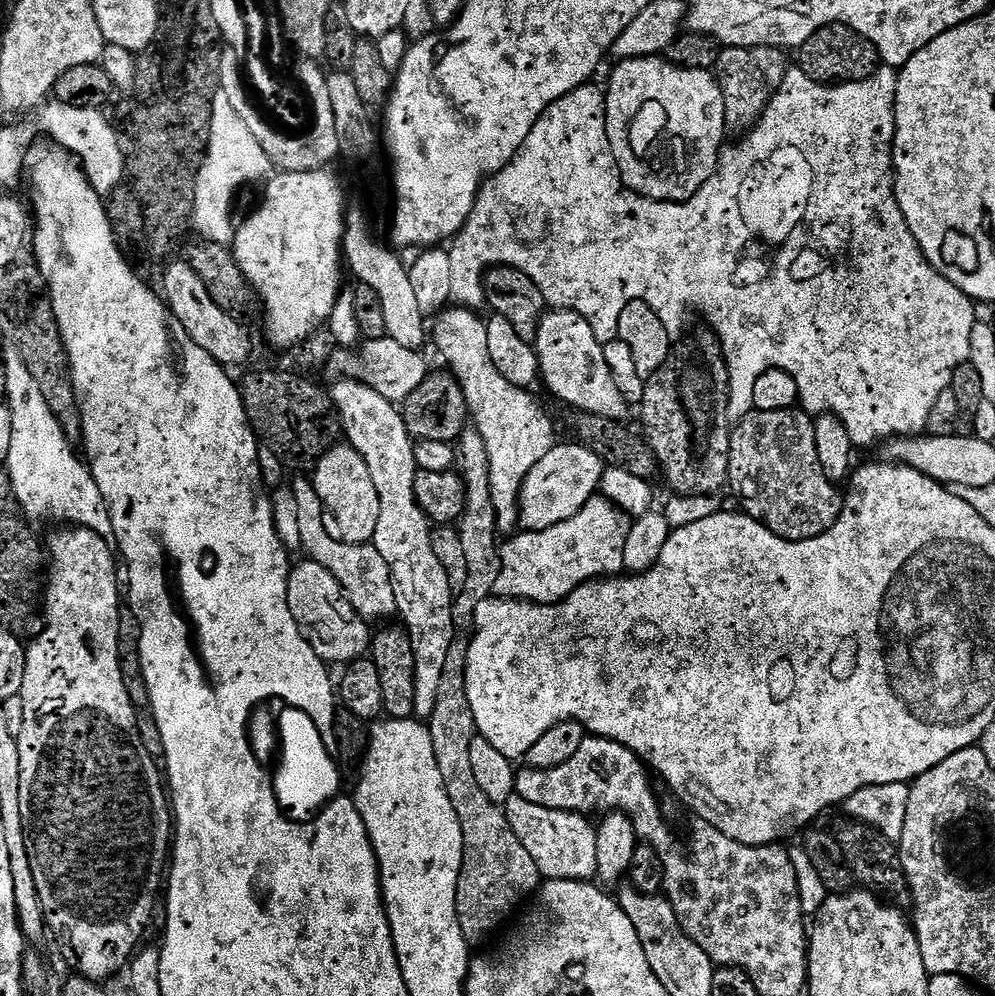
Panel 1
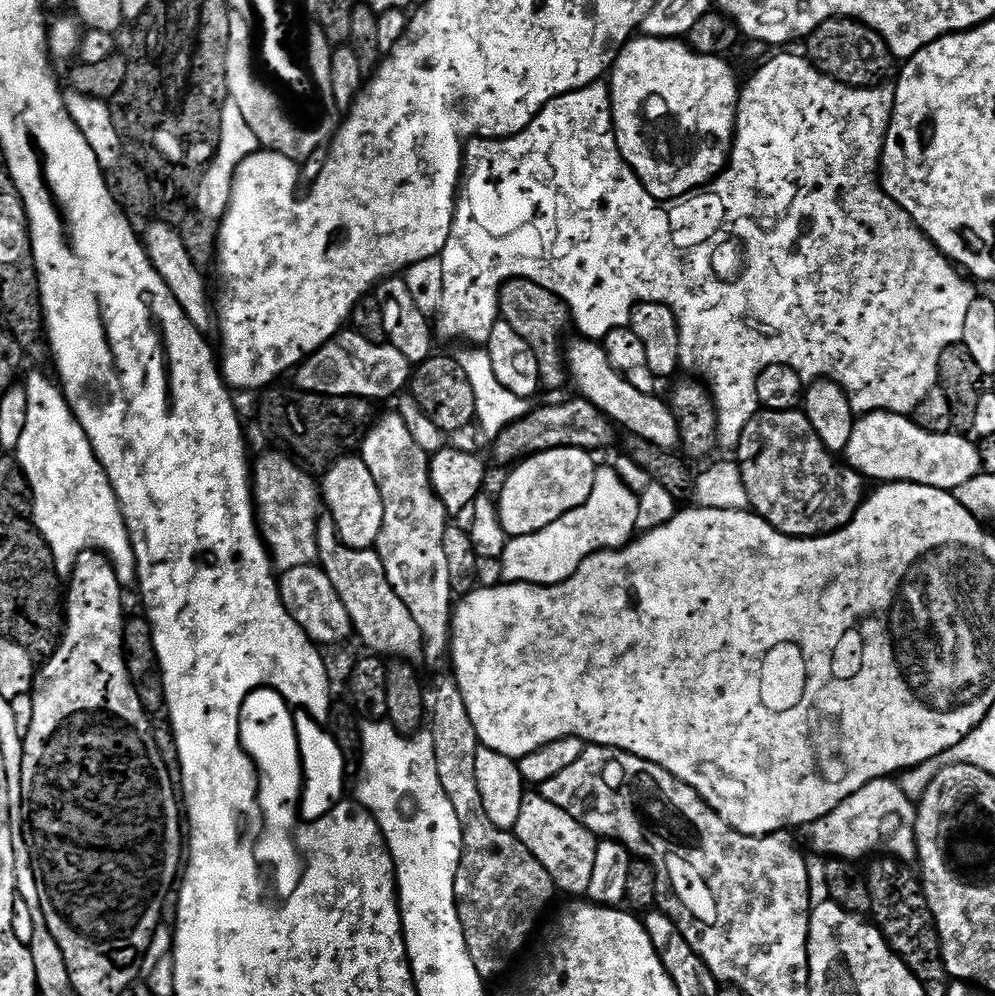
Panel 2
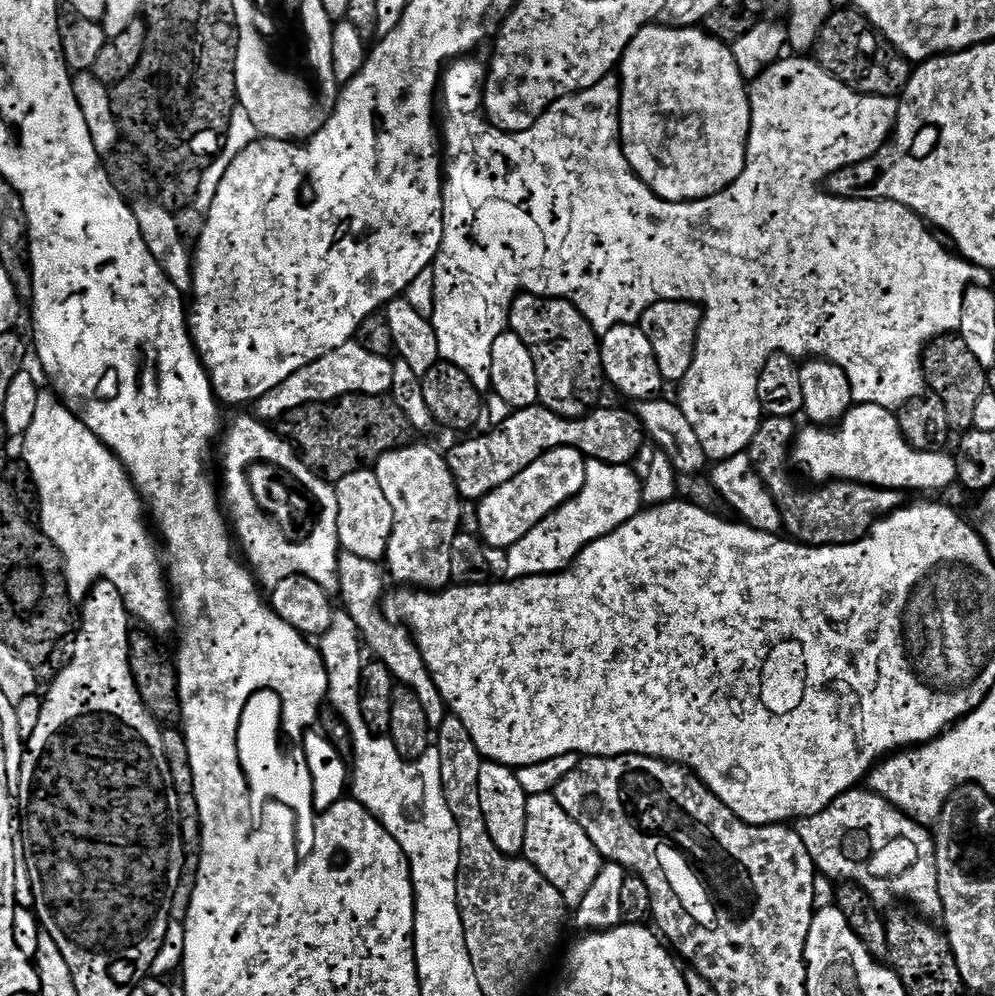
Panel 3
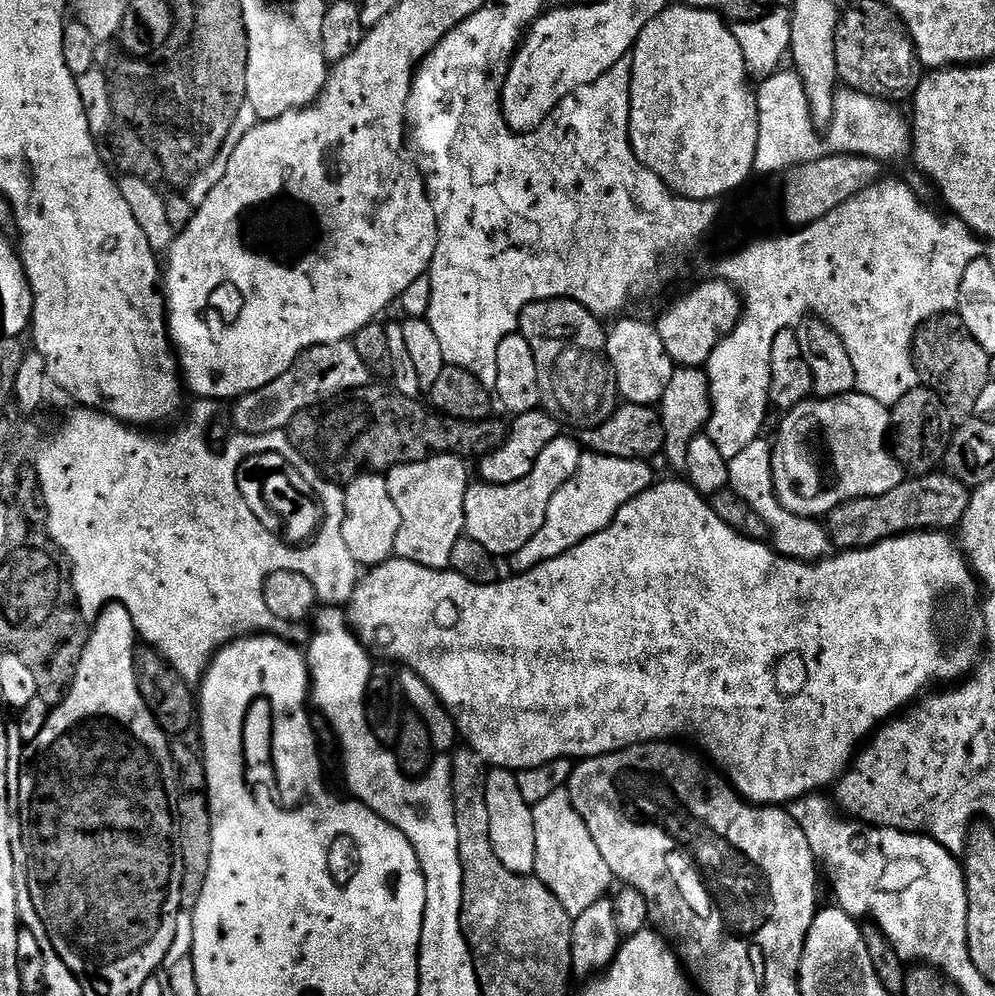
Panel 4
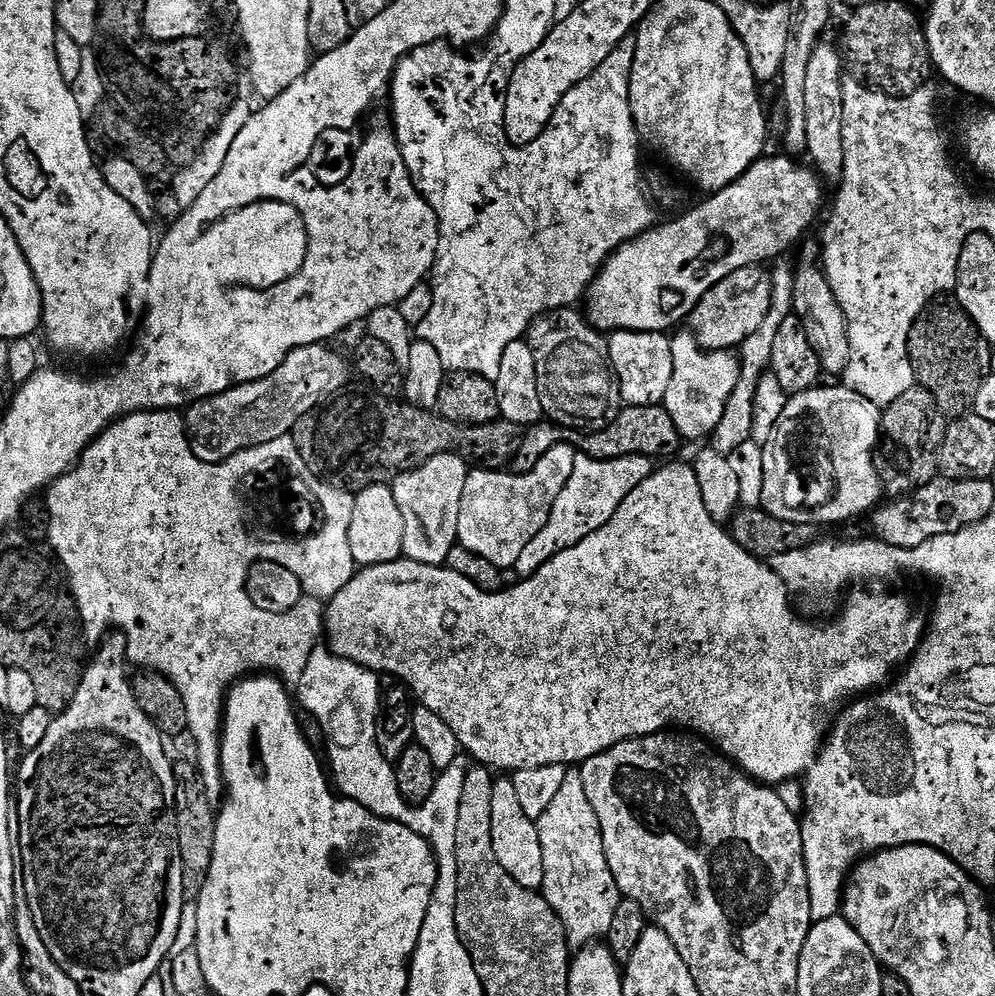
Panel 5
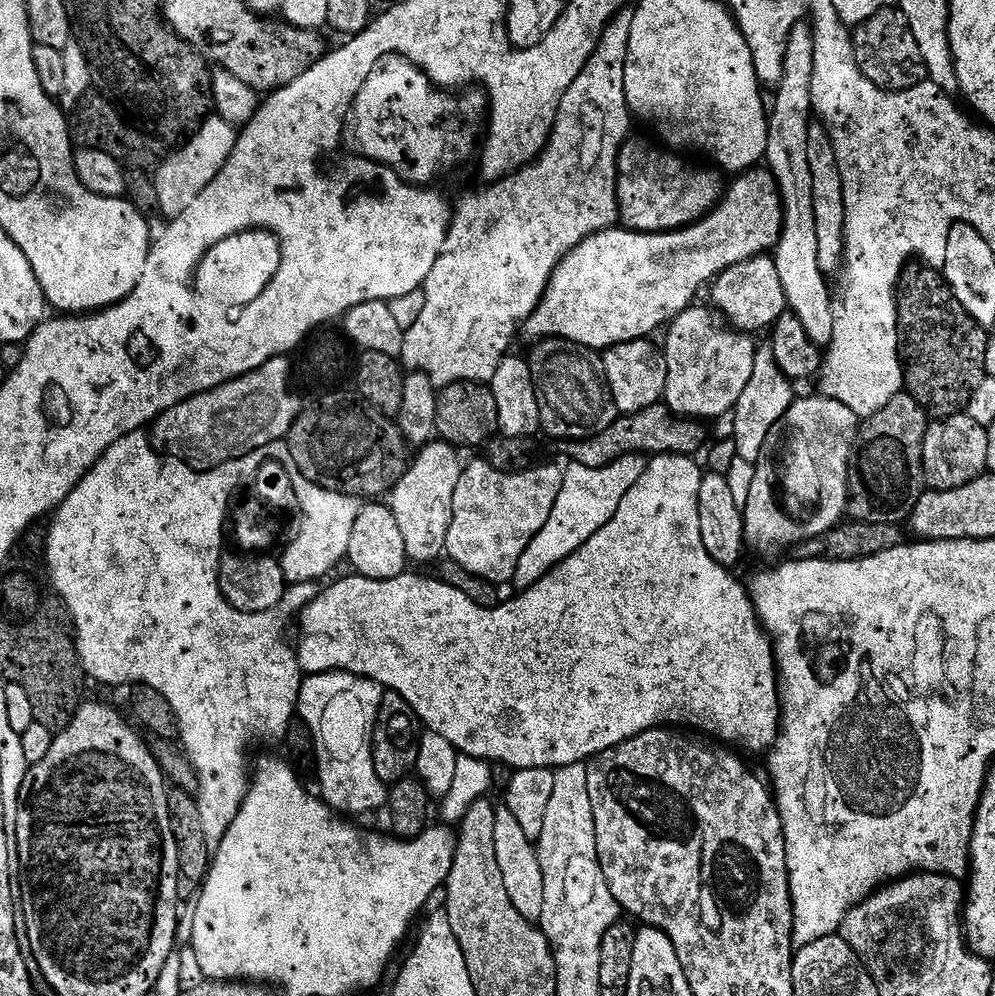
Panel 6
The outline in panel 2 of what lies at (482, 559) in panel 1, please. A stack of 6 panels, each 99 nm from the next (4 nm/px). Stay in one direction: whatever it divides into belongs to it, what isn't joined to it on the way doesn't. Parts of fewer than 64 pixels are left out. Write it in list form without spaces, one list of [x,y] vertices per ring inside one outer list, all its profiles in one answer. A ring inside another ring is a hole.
[[[445,674],[436,684],[436,693],[430,696],[430,731],[434,738],[434,754],[438,758],[438,778],[442,778],[442,790],[446,790],[446,798],[450,798],[451,815],[458,818],[462,826],[464,844],[460,849],[460,865],[456,870],[454,894],[456,909],[462,926],[462,934],[466,938],[466,950],[470,950],[470,958],[474,958],[474,966],[478,974],[485,978],[500,976],[508,968],[508,963],[524,948],[524,943],[532,936],[540,915],[558,896],[555,882],[546,874],[546,870],[520,839],[511,831],[504,831],[494,826],[486,816],[478,792],[477,779],[474,772],[475,754],[481,748],[476,738],[474,722],[466,714],[466,706],[456,688],[456,677]]]

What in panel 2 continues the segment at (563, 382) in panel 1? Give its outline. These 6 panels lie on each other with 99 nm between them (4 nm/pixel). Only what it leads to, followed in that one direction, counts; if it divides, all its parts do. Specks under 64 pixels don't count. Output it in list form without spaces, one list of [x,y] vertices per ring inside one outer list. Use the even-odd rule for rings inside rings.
[[[576,338],[568,348],[566,348],[566,368],[568,371],[571,383],[575,384],[579,392],[577,392],[583,399],[586,399],[595,408],[600,411],[605,418],[614,423],[617,427],[621,426],[628,431],[628,434],[633,437],[641,437],[644,441],[650,441],[659,449],[664,451],[675,451],[680,444],[680,425],[673,414],[671,405],[664,399],[660,400],[659,395],[656,394],[642,394],[640,391],[635,390],[634,386],[630,386],[628,382],[620,377],[614,370],[612,364],[609,362],[608,355],[606,354],[603,345],[597,341],[591,341],[587,338]]]

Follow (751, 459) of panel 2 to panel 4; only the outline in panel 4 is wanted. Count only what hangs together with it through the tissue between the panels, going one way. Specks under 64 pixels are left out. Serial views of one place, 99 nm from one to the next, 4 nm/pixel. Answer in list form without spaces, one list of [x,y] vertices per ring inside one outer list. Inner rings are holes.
[[[947,471],[916,474],[881,496],[863,496],[839,504],[834,511],[828,513],[826,528],[831,543],[840,550],[869,548],[878,542],[889,540],[891,536],[903,536],[905,532],[956,530],[964,520],[969,495],[968,485],[958,482]]]

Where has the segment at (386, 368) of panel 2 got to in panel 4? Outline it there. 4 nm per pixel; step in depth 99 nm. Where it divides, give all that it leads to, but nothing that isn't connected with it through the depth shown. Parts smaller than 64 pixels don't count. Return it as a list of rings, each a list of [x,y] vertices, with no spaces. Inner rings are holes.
[[[345,342],[343,344],[323,344],[317,348],[308,348],[301,356],[274,382],[262,386],[262,390],[254,390],[239,397],[231,405],[232,424],[237,433],[246,435],[266,435],[272,431],[283,432],[287,429],[289,422],[302,410],[313,408],[316,404],[323,404],[325,400],[330,400],[334,396],[345,392],[353,392],[356,388],[367,388],[370,383],[368,377],[368,364],[360,357],[360,352],[355,348],[355,343]]]

